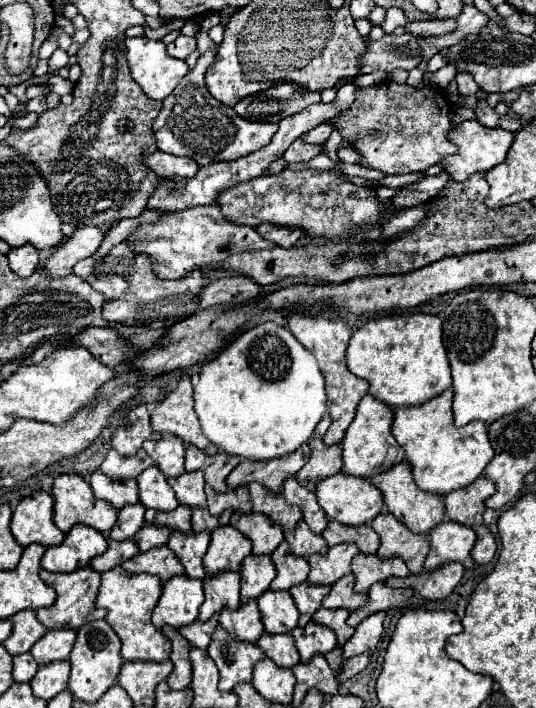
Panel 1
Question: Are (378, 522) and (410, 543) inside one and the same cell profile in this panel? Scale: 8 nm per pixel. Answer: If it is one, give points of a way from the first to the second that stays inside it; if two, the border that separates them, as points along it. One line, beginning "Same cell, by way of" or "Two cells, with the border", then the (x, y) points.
Same cell, by way of (404, 548)

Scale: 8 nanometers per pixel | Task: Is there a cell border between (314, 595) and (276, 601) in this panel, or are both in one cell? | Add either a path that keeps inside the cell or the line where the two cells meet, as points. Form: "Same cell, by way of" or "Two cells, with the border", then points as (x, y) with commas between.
Two cells, with the border (290, 591), (290, 594), (292, 595), (292, 598), (294, 599), (294, 602), (296, 603), (296, 606), (299, 610), (299, 620), (297, 627)

